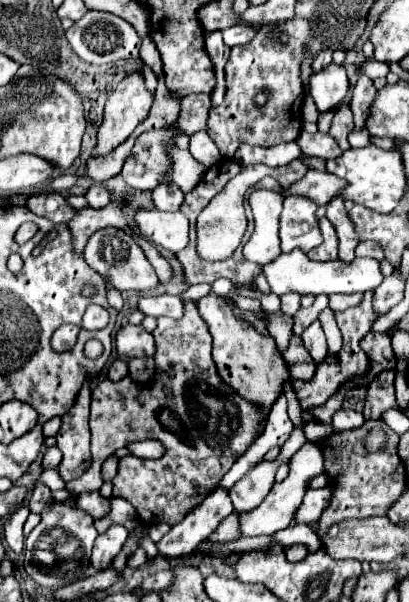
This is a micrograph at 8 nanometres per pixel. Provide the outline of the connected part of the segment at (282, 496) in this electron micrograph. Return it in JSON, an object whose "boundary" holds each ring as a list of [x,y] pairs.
{"boundary":[[[305,442],[289,462],[289,476],[283,482],[277,482],[271,488],[271,494],[267,494],[267,498],[257,508],[239,514],[239,534],[241,536],[261,536],[261,534],[271,536],[271,534],[287,528],[291,524],[291,518],[295,516],[297,508],[301,506],[303,494],[309,488],[309,480],[319,474],[323,474],[323,452],[319,450],[317,444]]]}

